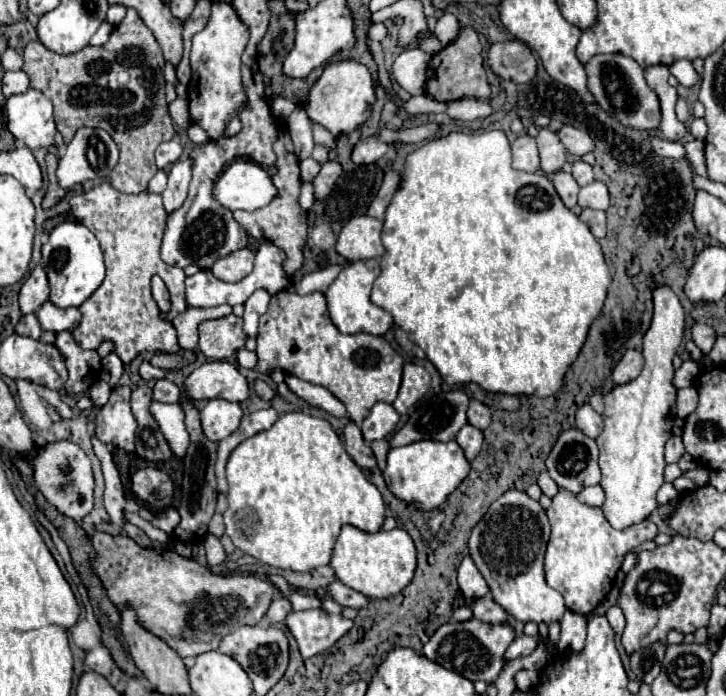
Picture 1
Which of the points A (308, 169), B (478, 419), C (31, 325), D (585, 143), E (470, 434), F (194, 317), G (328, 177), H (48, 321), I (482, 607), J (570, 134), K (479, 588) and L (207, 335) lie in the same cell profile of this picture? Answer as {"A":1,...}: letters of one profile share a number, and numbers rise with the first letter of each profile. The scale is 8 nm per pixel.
{"A":1,"B":2,"C":3,"D":4,"E":5,"F":6,"G":7,"H":8,"I":9,"J":4,"K":10,"L":11}

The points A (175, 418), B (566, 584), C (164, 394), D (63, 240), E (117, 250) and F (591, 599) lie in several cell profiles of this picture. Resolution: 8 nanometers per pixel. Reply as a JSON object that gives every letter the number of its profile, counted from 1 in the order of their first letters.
{"A":1,"B":2,"C":3,"D":4,"E":5,"F":2}

